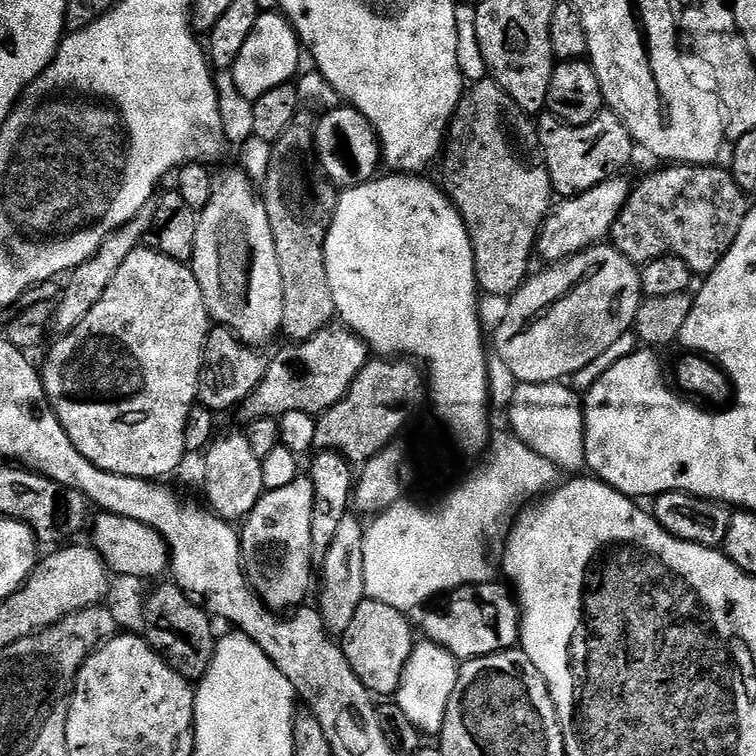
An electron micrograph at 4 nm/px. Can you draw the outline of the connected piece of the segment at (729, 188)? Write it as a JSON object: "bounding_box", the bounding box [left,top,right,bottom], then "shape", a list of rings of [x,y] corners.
{"bounding_box":[610,166,750,274],"shape":[[[664,166],[661,172],[648,176],[628,193],[626,206],[618,214],[610,233],[611,247],[617,248],[626,259],[637,266],[648,264],[659,256],[682,258],[693,274],[713,272],[722,258],[734,246],[738,230],[750,207],[749,197],[739,188],[729,169],[722,166]]]}

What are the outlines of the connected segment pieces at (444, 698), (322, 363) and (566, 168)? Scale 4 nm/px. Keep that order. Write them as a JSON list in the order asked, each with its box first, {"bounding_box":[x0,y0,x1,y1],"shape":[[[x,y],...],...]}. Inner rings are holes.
[{"bounding_box":[394,638,458,734],"shape":[[[424,638],[413,647],[410,658],[406,662],[406,670],[402,670],[400,689],[396,691],[394,702],[414,722],[414,726],[422,734],[439,734],[442,722],[446,718],[446,706],[450,706],[450,694],[454,694],[454,682],[458,671],[458,661],[445,648],[434,641]]]},{"bounding_box":[246,326,370,418],"shape":[[[329,326],[318,334],[314,334],[314,338],[293,343],[288,347],[292,348],[284,348],[276,357],[268,360],[268,369],[262,382],[252,391],[252,395],[246,401],[249,417],[279,418],[285,416],[290,410],[302,410],[313,414],[331,413],[350,390],[354,378],[358,378],[358,370],[362,370],[362,366],[370,359],[368,345],[359,336],[355,336],[350,329],[343,326]]]},{"bounding_box":[538,110,632,197],"shape":[[[611,110],[601,112],[594,118],[594,122],[577,128],[561,124],[555,118],[547,119],[539,121],[538,135],[540,150],[544,154],[544,165],[548,167],[552,191],[557,197],[580,196],[586,190],[623,173],[623,168],[632,160],[632,135]]]}]

